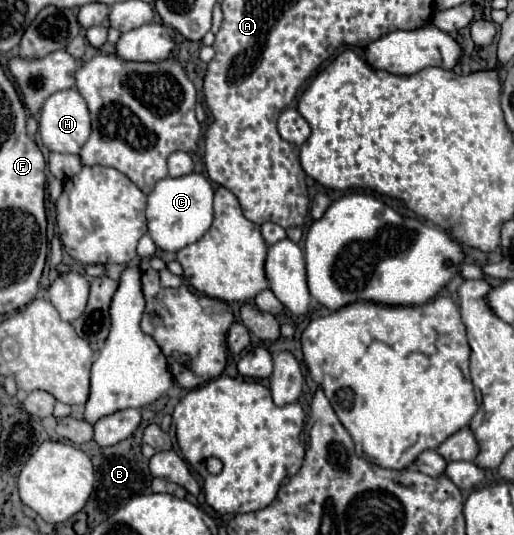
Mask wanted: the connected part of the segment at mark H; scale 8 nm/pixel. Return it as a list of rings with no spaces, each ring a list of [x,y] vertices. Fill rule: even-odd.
[[[77,89],[57,91],[57,95],[51,95],[43,103],[43,109],[41,109],[41,115],[39,115],[39,135],[41,135],[43,145],[49,151],[77,155],[81,151],[81,147],[85,145],[85,141],[89,137],[89,131],[91,131],[91,119],[89,119],[87,103],[79,95]]]

